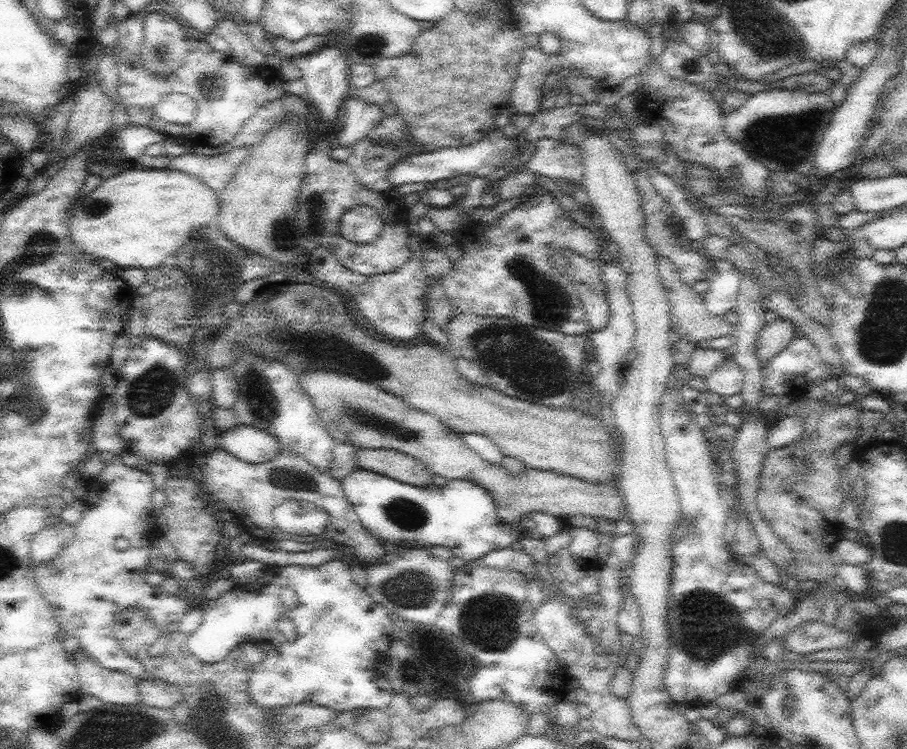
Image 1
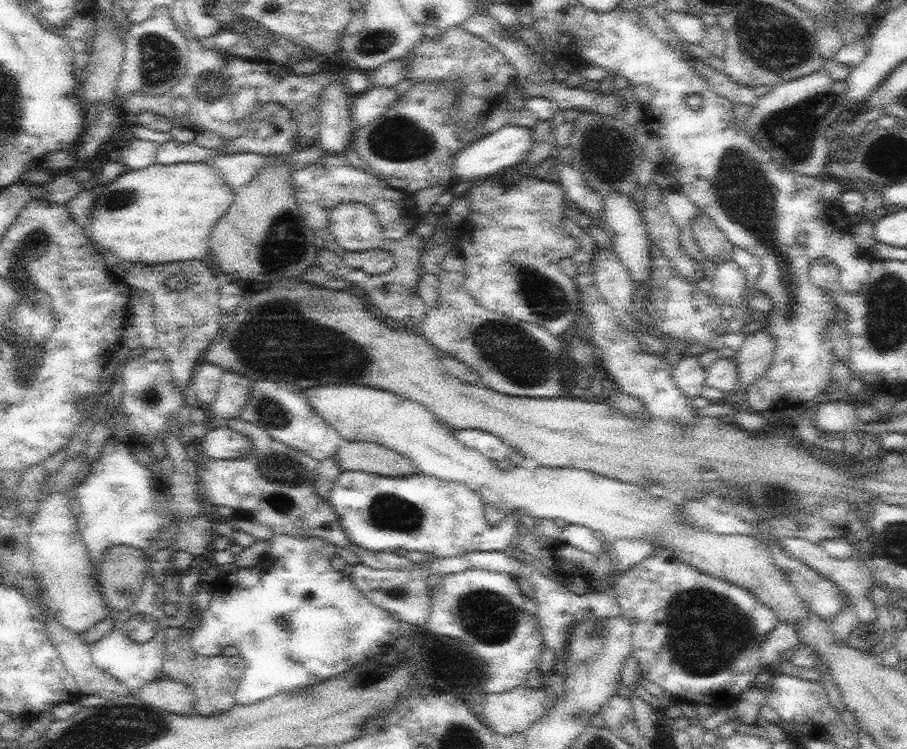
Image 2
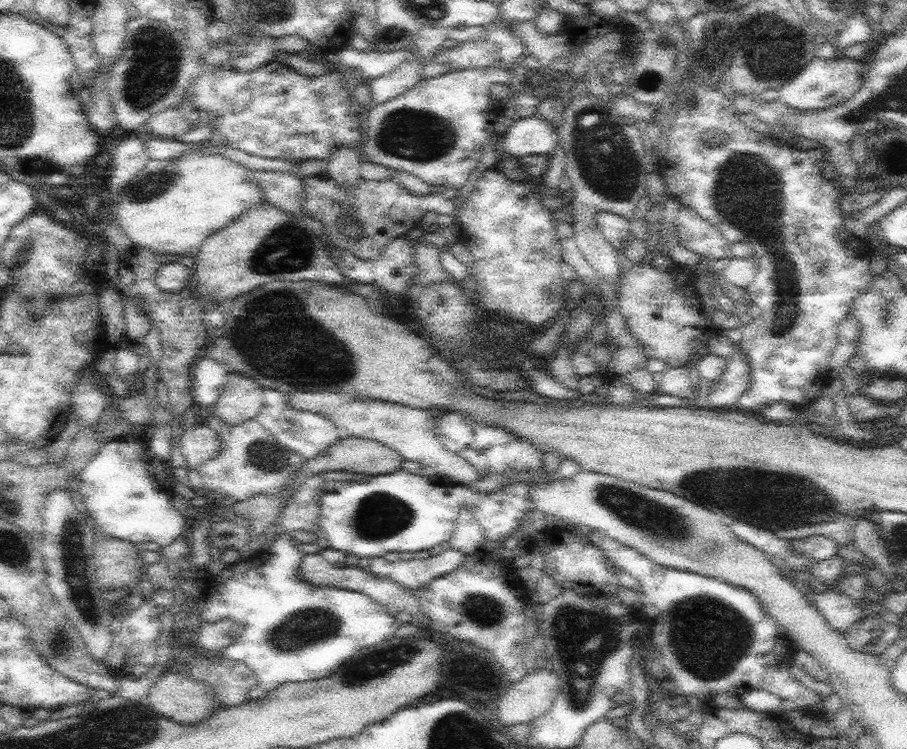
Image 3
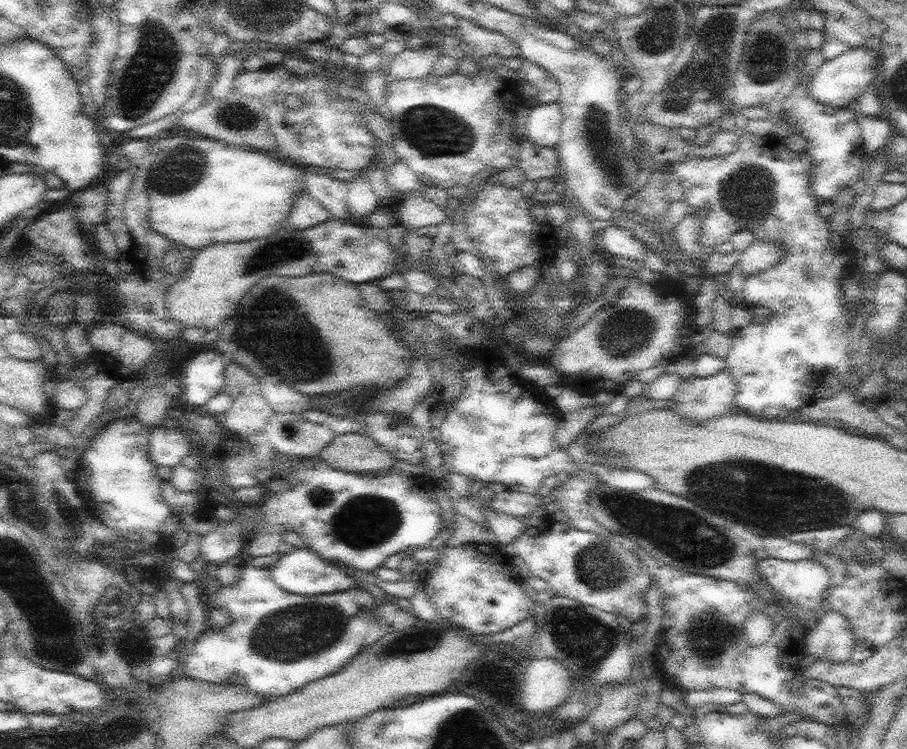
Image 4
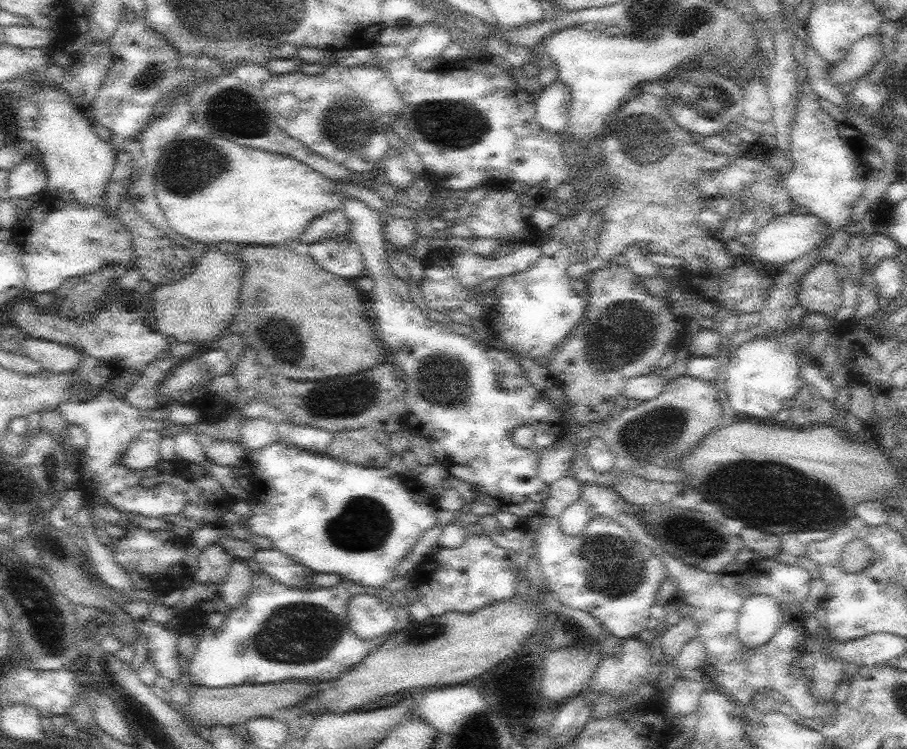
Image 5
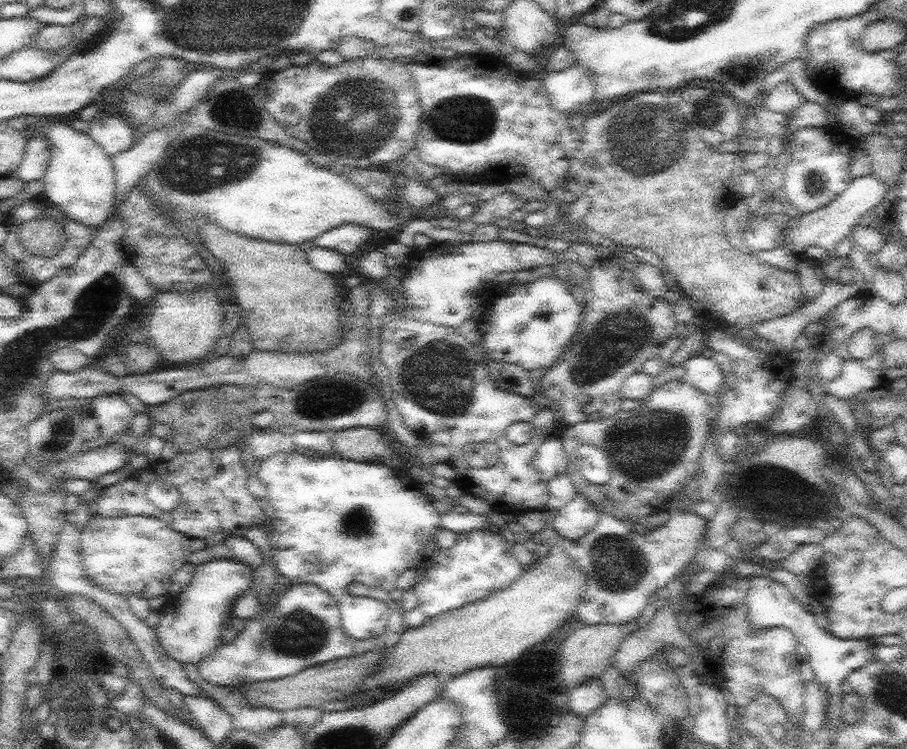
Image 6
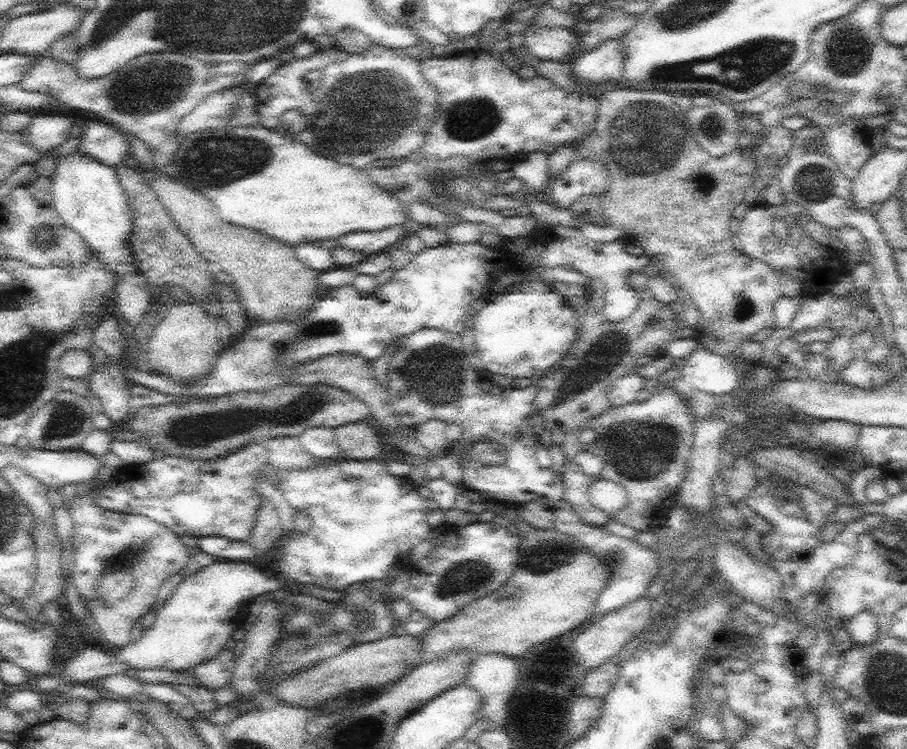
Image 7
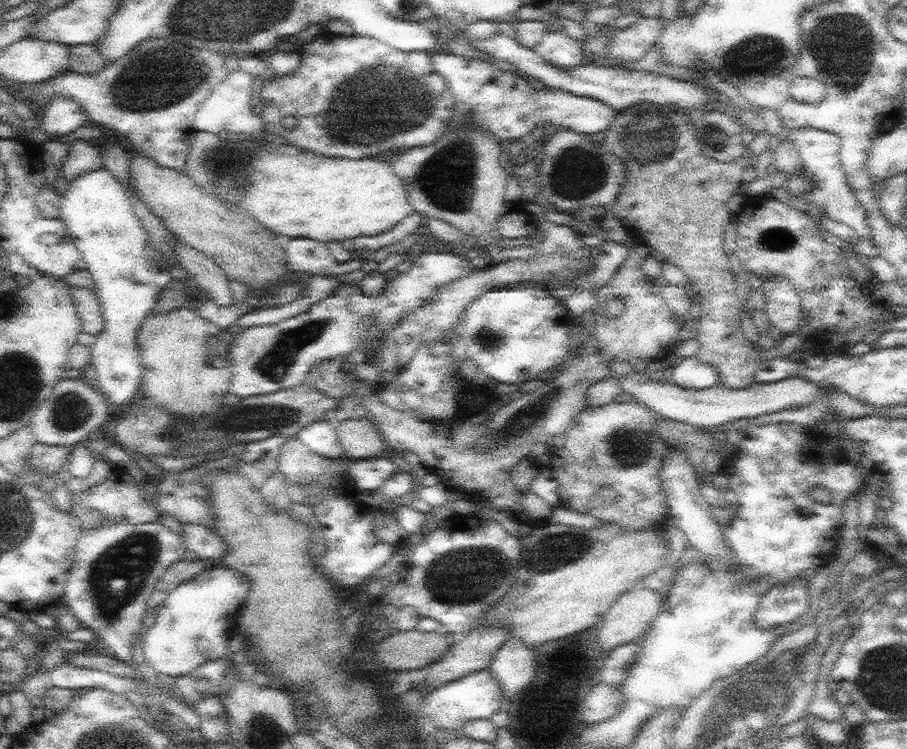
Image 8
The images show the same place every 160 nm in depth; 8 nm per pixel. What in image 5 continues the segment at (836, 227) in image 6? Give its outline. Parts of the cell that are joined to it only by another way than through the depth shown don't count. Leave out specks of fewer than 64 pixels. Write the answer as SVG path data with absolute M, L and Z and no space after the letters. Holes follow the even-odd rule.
M794 211L781 214L781 216L776 215L765 227L762 227L756 233L752 242L754 245L752 258L760 260L760 262L766 265L768 263L786 264L804 256L813 248L819 246L831 234L832 229L829 227L829 224L815 214L802 214Z

